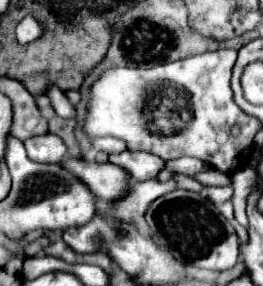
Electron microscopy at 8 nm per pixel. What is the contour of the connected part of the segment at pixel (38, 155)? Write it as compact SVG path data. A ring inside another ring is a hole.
M55 133L29 137L25 141L25 149L27 149L27 155L37 163L59 163L67 153L65 143Z

